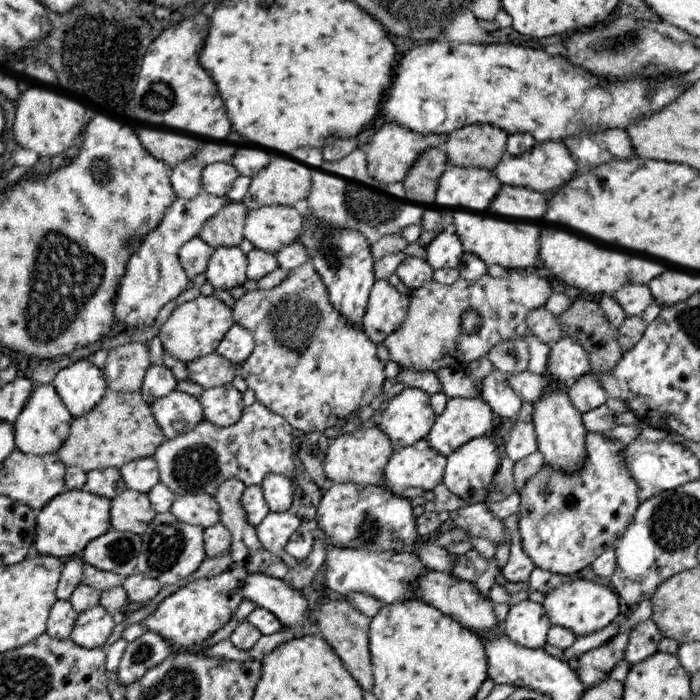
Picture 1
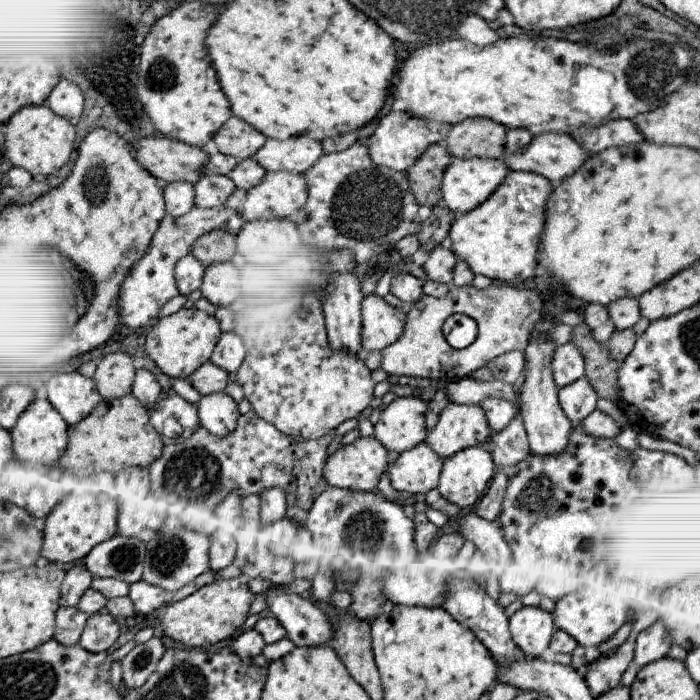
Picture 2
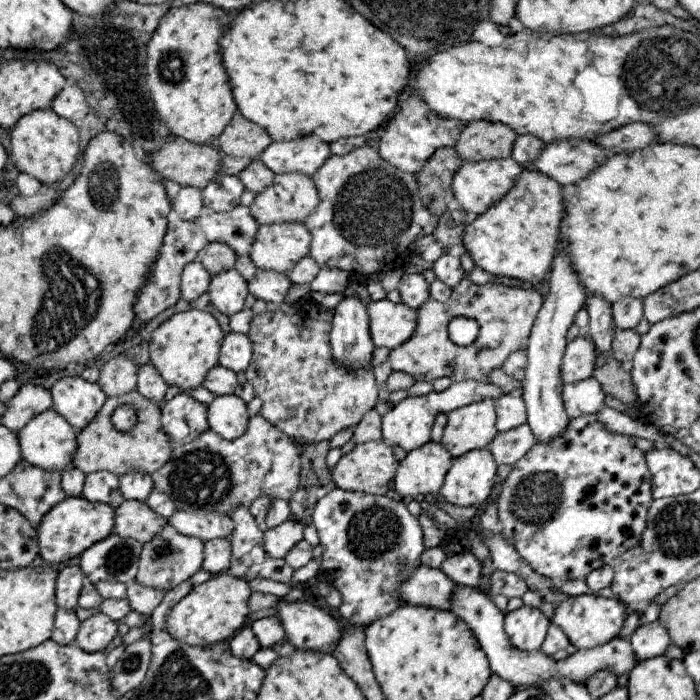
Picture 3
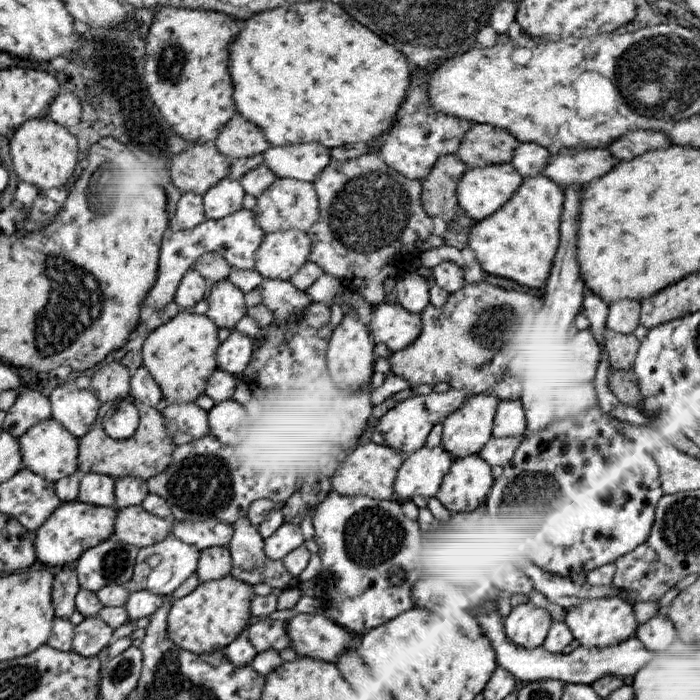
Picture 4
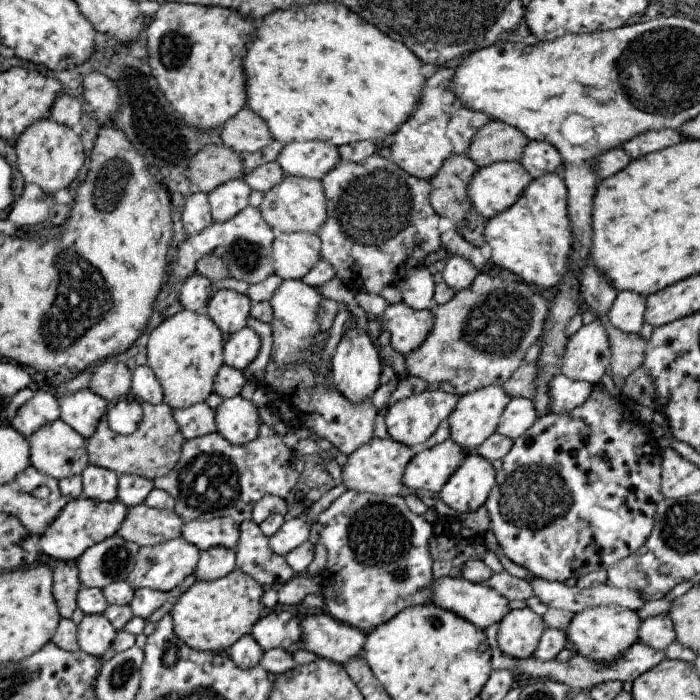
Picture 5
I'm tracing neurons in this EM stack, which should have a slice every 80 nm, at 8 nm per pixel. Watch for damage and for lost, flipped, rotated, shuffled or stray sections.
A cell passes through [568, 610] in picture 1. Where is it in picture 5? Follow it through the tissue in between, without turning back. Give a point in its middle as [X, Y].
[601, 634]

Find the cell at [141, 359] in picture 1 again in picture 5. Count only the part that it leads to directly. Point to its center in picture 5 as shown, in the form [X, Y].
[112, 381]

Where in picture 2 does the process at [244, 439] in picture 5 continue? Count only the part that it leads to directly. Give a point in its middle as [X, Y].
[218, 414]

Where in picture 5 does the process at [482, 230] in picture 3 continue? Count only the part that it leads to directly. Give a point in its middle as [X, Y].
[533, 239]

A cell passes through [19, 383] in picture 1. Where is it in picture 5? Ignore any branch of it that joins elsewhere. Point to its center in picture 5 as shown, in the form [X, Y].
[41, 409]

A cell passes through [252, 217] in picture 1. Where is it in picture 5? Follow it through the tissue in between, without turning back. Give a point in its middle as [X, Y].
[293, 254]

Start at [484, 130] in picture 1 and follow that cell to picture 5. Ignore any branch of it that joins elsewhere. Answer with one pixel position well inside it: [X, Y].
[497, 142]

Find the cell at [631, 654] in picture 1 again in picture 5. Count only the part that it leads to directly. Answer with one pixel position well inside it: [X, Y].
[657, 632]

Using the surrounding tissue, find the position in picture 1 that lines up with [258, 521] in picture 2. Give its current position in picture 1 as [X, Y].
[266, 512]

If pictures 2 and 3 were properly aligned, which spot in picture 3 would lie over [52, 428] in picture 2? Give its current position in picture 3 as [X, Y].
[57, 429]

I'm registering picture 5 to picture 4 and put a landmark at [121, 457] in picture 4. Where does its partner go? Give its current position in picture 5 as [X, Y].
[125, 453]

